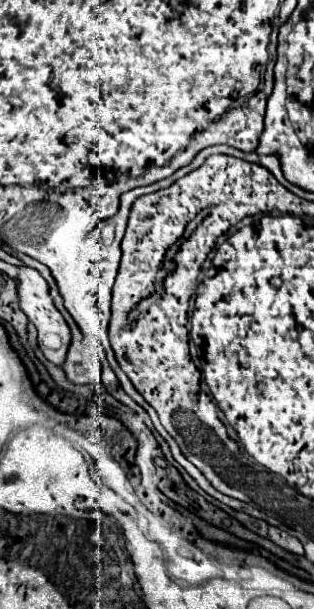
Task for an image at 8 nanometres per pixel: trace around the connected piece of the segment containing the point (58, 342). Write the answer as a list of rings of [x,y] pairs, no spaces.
[[[19,265],[17,267],[19,277],[17,277],[17,295],[19,295],[19,307],[25,313],[25,317],[29,319],[29,323],[35,325],[37,329],[37,341],[39,341],[39,349],[41,353],[55,365],[61,365],[65,361],[65,353],[71,341],[71,333],[67,323],[63,321],[61,313],[55,309],[53,299],[49,295],[49,285],[47,281],[39,275],[37,269],[27,267],[27,265]]]

